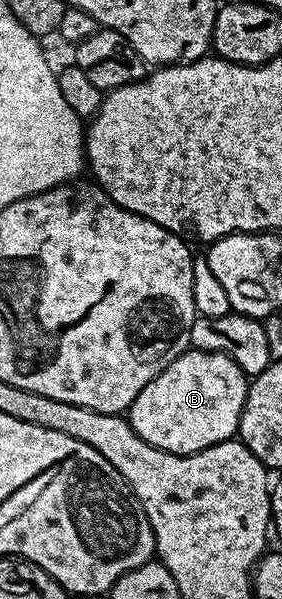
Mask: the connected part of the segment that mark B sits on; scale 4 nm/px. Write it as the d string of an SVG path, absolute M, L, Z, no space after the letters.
M190 347L185 353L178 355L174 363L170 363L159 375L150 379L150 383L146 383L142 391L138 391L134 403L126 410L126 416L137 435L154 447L178 455L200 453L206 447L231 441L237 436L249 384L249 374L244 373L242 367L234 363L234 359L221 353L211 353Z

